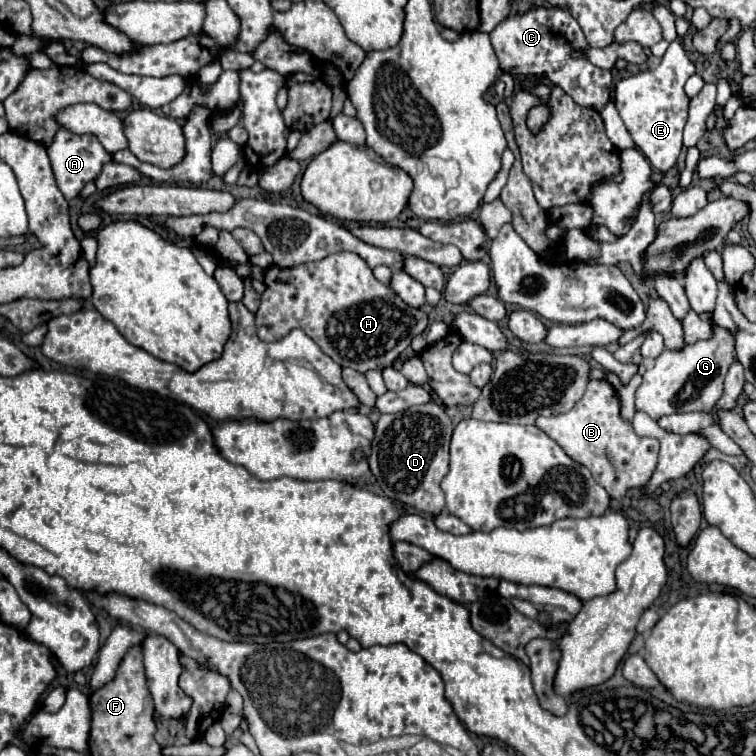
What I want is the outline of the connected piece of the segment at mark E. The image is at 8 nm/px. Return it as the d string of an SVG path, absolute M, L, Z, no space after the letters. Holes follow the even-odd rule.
M674 41L669 44L662 62L648 74L636 74L616 84L614 104L626 124L636 146L646 154L652 168L660 172L672 169L682 151L682 130L688 120L688 96L684 92L686 80L694 74L694 64L688 60L683 47ZM676 152L676 154L672 154Z

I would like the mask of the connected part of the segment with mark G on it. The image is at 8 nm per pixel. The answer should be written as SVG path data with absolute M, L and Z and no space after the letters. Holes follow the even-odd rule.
M712 324L712 338L686 344L682 350L664 350L656 358L636 390L636 410L644 410L654 420L674 412L710 412L724 392L724 378L734 362L738 362L736 334ZM688 384L690 390L686 388ZM684 390L688 390L688 394L682 394Z

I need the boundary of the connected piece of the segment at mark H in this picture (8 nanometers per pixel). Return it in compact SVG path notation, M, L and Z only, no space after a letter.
M352 252L332 254L318 262L306 262L292 268L270 266L264 272L266 290L260 298L260 308L256 312L258 336L264 342L274 342L284 338L290 330L302 328L334 362L342 368L354 368L362 374L368 370L384 370L394 358L398 358L412 342L414 336L422 334L428 328L428 316L420 308L408 306L390 286L378 282L372 274L372 268Z

